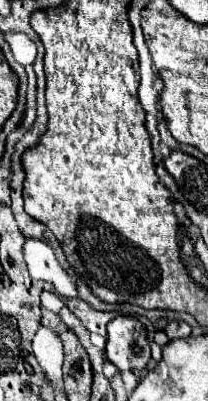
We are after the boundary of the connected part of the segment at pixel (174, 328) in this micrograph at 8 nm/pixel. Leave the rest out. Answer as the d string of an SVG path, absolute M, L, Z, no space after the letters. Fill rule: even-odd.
M171 322L165 330L165 334L169 336L169 340L175 340L175 338L187 338L191 334L191 328L187 322Z

